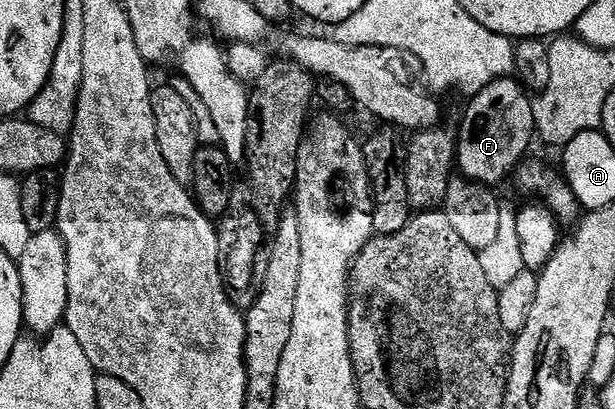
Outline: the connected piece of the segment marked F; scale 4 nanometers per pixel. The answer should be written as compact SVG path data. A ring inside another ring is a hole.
M506 78L491 82L478 96L468 101L469 109L461 120L461 133L455 136L455 164L460 175L475 184L498 186L516 173L519 165L526 159L529 147L535 141L536 122L533 117L533 100L530 93L516 79Z

